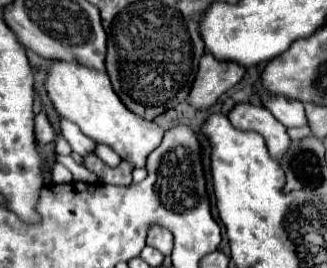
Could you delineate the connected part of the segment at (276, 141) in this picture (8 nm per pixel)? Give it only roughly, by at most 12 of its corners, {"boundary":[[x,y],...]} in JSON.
{"boundary":[[258,103],[234,105],[228,119],[240,131],[258,131],[270,155],[286,151],[286,127]]}

